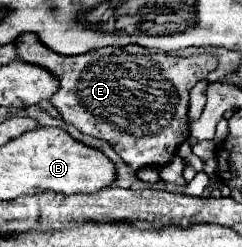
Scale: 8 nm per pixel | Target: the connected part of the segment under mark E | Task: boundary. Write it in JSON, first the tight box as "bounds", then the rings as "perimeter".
{"bounds":[17,33,217,169],"perimeter":[[[35,33],[21,35],[17,41],[17,51],[23,61],[41,65],[59,79],[61,87],[51,97],[51,103],[61,111],[63,119],[87,135],[107,139],[115,147],[115,151],[123,157],[123,161],[131,165],[131,169],[141,169],[149,165],[161,167],[171,161],[175,149],[189,137],[189,125],[187,125],[189,91],[195,87],[195,83],[203,81],[217,63],[211,55],[173,57],[167,53],[151,53],[139,45],[105,47],[99,51],[83,53],[79,57],[67,57],[61,53],[53,53],[47,45],[39,41]]]}

